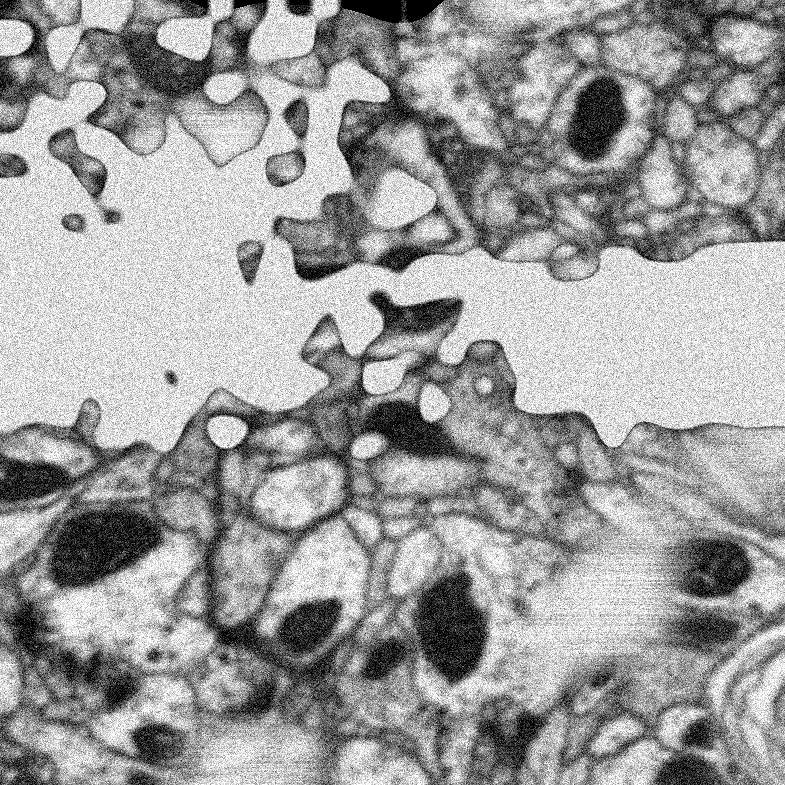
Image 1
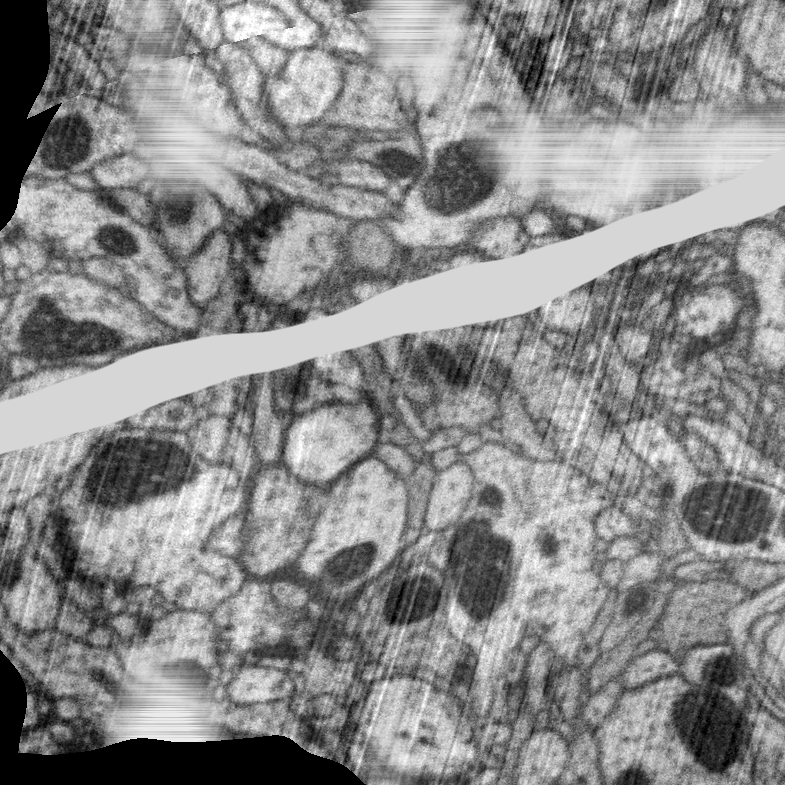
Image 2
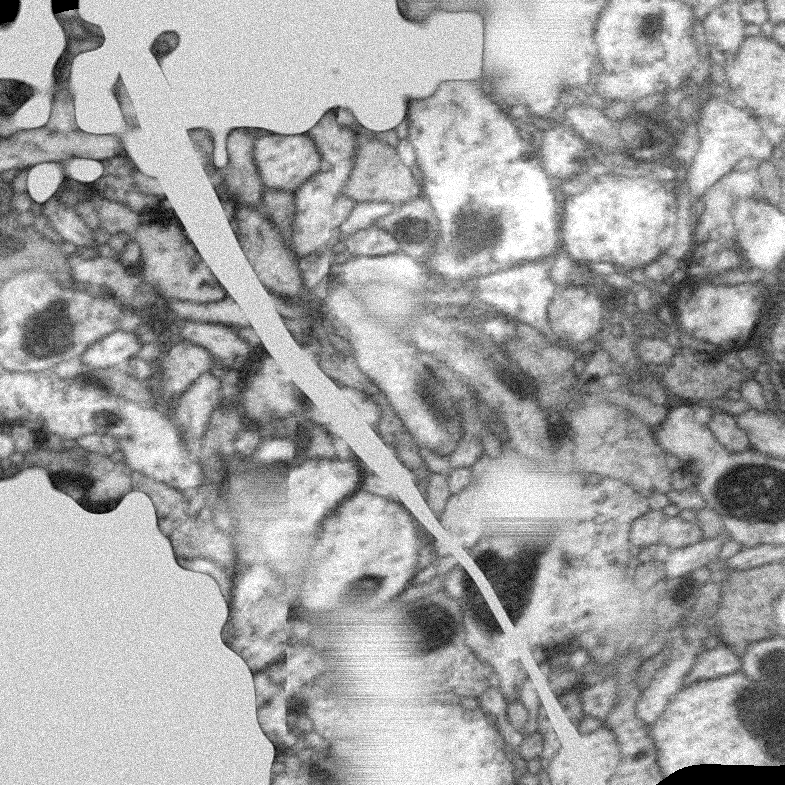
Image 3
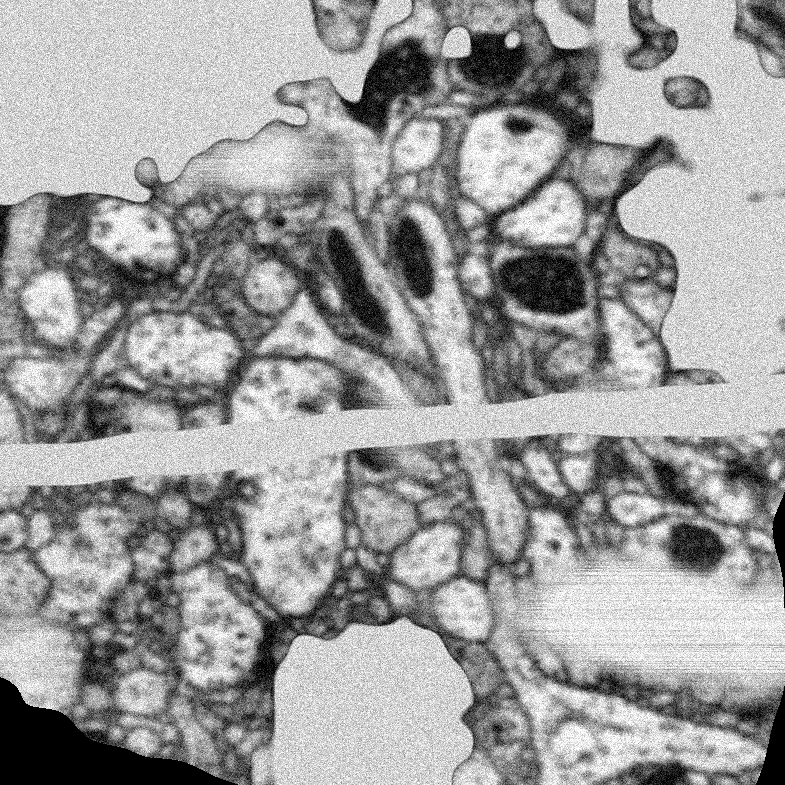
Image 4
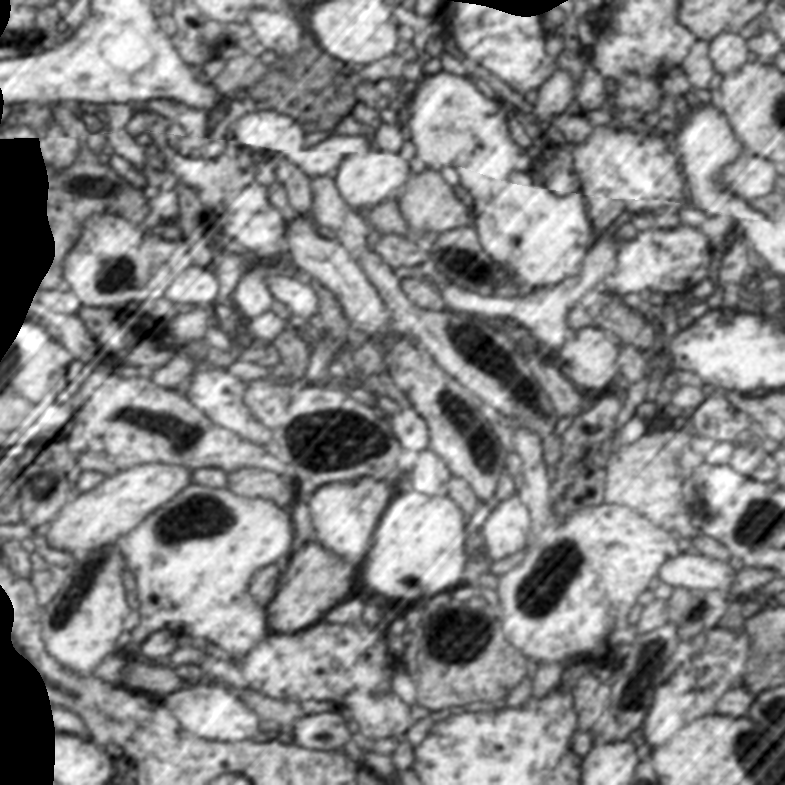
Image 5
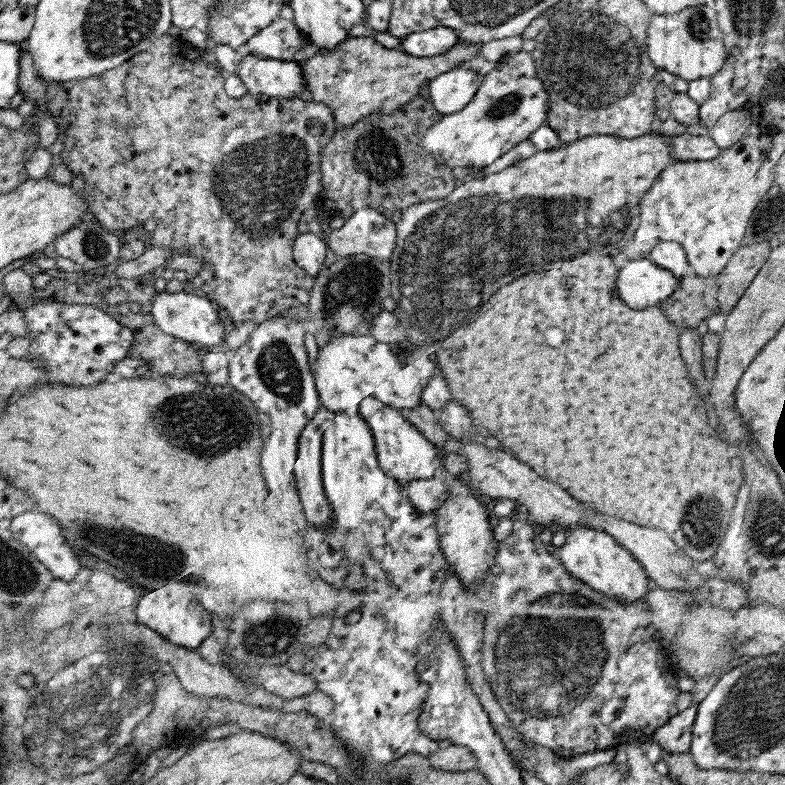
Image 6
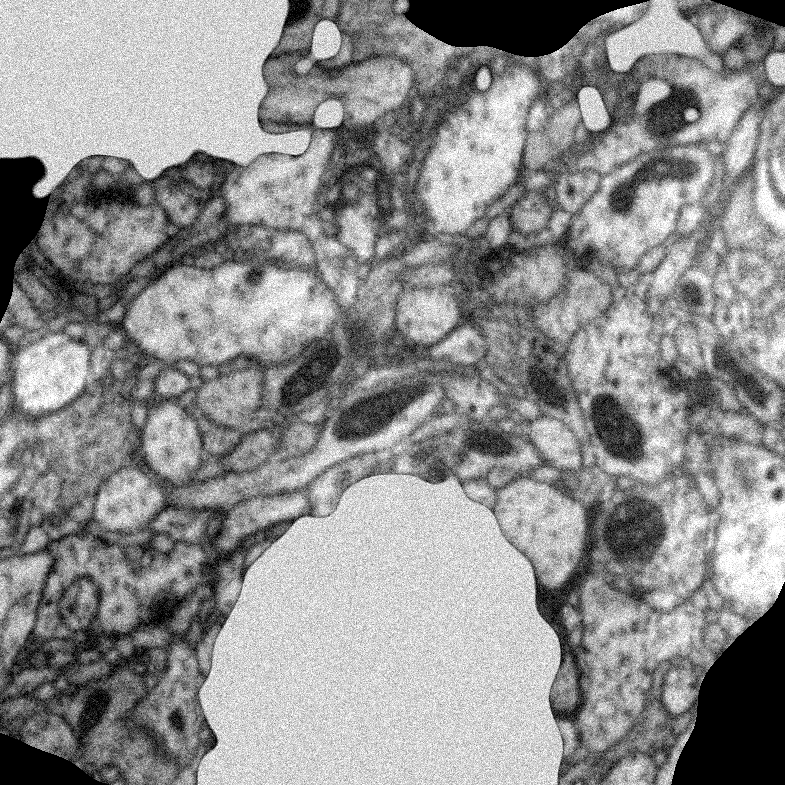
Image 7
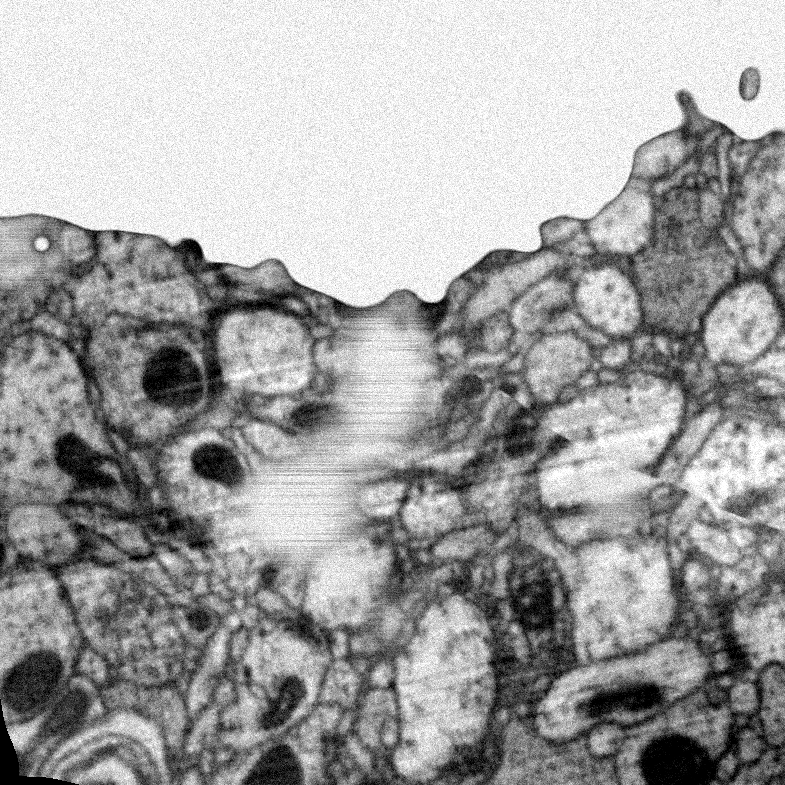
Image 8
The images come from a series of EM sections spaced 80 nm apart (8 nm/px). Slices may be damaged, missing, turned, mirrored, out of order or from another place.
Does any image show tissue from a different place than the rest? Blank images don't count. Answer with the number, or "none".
6

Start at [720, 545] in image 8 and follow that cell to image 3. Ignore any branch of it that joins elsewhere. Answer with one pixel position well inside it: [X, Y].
[541, 95]

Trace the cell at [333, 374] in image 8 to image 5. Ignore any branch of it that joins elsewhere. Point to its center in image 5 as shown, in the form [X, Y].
[431, 477]

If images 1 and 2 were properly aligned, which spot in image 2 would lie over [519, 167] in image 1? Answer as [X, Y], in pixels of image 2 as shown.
[579, 58]

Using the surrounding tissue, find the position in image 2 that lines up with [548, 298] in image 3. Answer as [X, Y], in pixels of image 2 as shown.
[525, 242]

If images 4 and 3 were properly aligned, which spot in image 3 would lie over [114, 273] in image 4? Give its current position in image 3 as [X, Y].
[716, 268]

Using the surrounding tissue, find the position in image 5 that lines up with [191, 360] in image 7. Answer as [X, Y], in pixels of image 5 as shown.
[422, 151]

